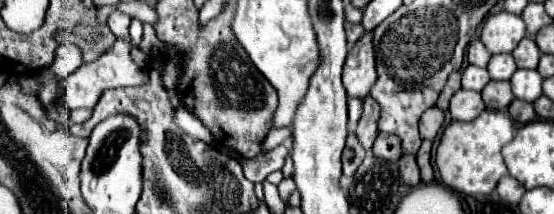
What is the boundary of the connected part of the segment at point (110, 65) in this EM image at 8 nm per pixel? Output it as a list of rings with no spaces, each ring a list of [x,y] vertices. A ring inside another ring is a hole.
[[[116,39],[112,43],[112,47],[102,53],[96,61],[92,63],[84,63],[78,71],[74,71],[68,79],[62,81],[60,85],[60,95],[62,95],[62,103],[74,111],[80,107],[94,107],[98,103],[98,97],[110,89],[110,87],[124,87],[124,85],[142,85],[148,81],[148,75],[144,69],[140,69],[132,59],[130,59],[130,43],[126,39]]]

